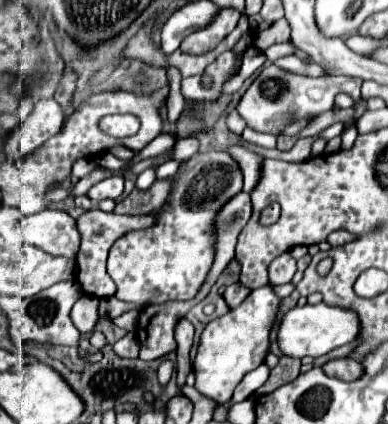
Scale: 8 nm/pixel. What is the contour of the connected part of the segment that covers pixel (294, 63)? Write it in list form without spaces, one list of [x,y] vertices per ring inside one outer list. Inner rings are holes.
[[[297,56],[279,58],[275,64],[281,66],[281,68],[285,68],[285,70],[289,70],[289,72],[299,72],[299,74],[307,74],[307,76],[315,76],[315,70],[323,70],[323,68],[317,66],[315,62],[307,64],[307,62],[303,62],[301,58],[297,58]]]

